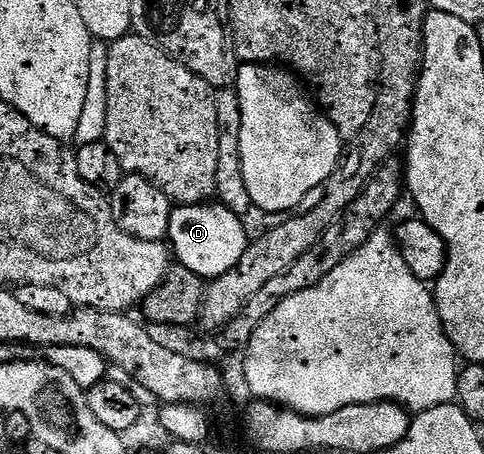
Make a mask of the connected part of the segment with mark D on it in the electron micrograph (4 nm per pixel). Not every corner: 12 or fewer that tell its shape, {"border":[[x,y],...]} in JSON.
{"border":[[176,205],[167,238],[178,265],[225,276],[248,248],[240,215]]}

